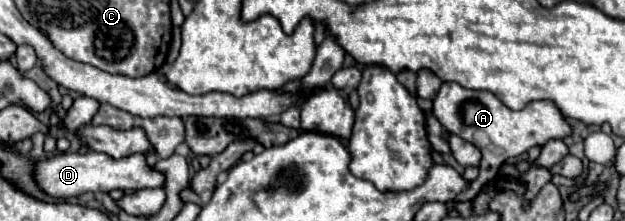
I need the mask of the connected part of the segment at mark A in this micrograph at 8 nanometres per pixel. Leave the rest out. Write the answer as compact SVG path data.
M445 82L433 100L433 114L443 124L443 128L459 138L475 144L481 150L481 164L479 164L479 178L471 182L471 188L465 194L459 194L457 200L471 200L475 198L481 188L497 176L497 168L533 146L545 146L549 140L565 140L573 134L573 128L561 114L561 110L551 100L537 100L525 106L523 110L507 108L493 92L487 90L467 90L461 88L457 82Z

